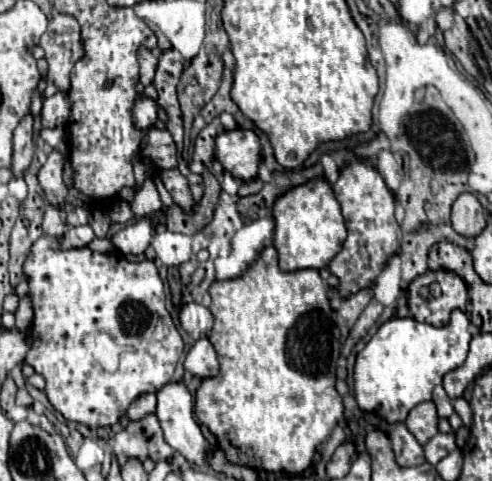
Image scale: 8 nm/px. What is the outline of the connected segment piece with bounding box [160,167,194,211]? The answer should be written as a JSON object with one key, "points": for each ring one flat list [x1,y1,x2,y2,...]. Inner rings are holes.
{"points":[[174,167,174,169,162,171,160,177,162,177,164,187,166,187,168,193,172,195,174,203,180,205,184,211,190,211,192,205,194,205,194,199,192,199,192,193,190,193,190,189,188,189,188,181,182,177,182,173]]}

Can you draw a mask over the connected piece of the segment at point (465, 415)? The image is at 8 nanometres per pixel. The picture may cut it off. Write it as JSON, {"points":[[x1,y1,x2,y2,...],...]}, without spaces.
{"points":[[462,397,454,399,454,411,462,417,462,421,464,421,464,425,466,425,466,427,470,427,470,425,472,425,472,411,470,411,470,405,468,405]]}

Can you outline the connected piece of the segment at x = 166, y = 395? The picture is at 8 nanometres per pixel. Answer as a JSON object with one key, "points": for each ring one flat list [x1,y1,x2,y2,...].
{"points":[[182,381,174,383,166,383,162,385,162,389,156,391,156,397,158,397,158,405,156,405,156,417,162,425,162,431,164,431,164,439,170,447,174,447,180,455,184,455,190,463,198,463,202,465,206,461,206,439,200,431,200,425,196,423,194,419,194,403,192,403,192,395,190,391,186,389,186,385]]}

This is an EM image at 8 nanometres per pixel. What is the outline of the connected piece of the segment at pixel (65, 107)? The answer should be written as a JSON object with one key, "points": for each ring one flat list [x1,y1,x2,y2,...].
{"points":[[58,91,52,97,44,99,42,107,42,127,60,127,66,125,70,117,70,99,66,93]]}

